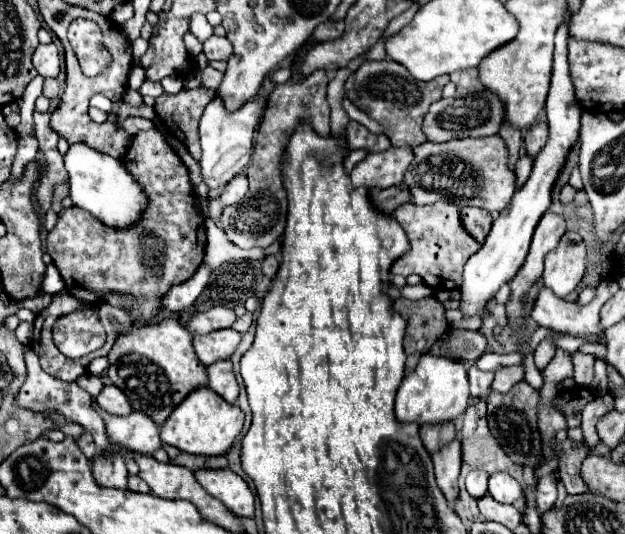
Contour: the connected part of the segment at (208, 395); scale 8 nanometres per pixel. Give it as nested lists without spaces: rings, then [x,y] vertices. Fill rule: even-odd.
[[[210,386],[196,388],[192,396],[186,396],[174,410],[172,416],[162,424],[162,440],[164,444],[176,446],[188,454],[204,454],[204,456],[218,456],[226,454],[232,446],[234,438],[240,434],[244,426],[244,412],[238,406],[228,404],[222,396],[216,396]]]

